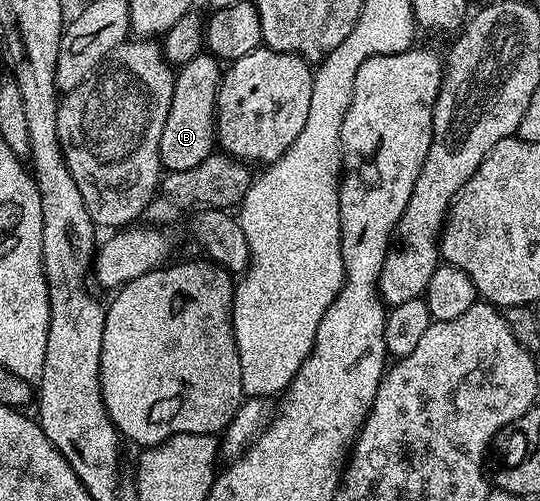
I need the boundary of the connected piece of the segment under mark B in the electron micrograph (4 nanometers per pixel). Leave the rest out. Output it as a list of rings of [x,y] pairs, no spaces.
[[[203,51],[191,63],[180,66],[173,78],[171,111],[167,111],[167,124],[163,126],[163,139],[159,139],[162,166],[168,172],[187,171],[199,167],[215,149],[215,114],[217,92],[221,86],[223,65],[218,58]]]

